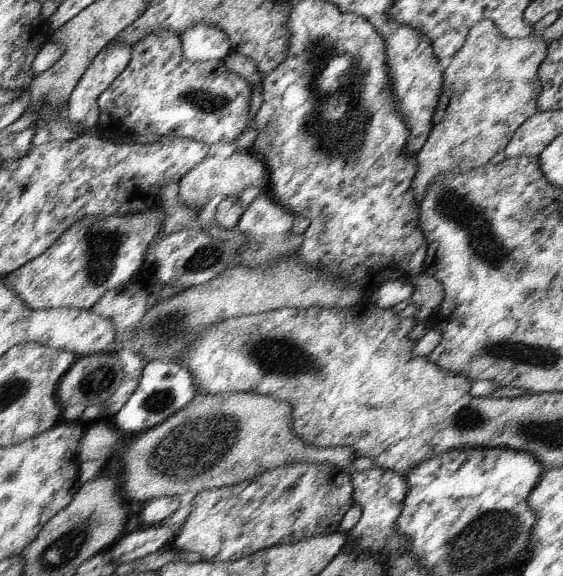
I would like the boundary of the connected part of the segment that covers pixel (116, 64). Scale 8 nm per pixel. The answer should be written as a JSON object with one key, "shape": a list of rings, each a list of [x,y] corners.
{"shape":[[[111,39],[99,53],[91,60],[87,69],[81,75],[81,79],[77,81],[75,89],[69,95],[69,105],[67,106],[68,118],[77,125],[82,125],[82,131],[91,131],[97,121],[99,115],[99,107],[97,107],[97,98],[105,91],[111,82],[125,69],[125,65],[130,58],[131,46],[127,43],[113,43]]]}

